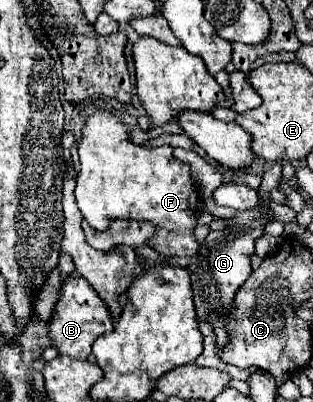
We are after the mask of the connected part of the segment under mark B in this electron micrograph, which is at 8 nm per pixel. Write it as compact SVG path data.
M76 273L68 275L60 287L60 297L50 317L50 323L48 323L48 339L52 347L62 355L68 355L74 359L86 359L90 355L92 341L112 331L112 325L114 321L108 313L108 307L98 297L98 293L92 289L92 285Z

